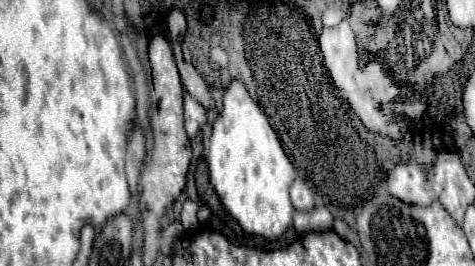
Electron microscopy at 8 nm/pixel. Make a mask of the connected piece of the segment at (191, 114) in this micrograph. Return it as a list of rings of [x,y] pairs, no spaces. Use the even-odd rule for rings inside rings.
[[[185,92],[185,130],[189,138],[195,138],[205,124],[207,124],[207,110]]]

